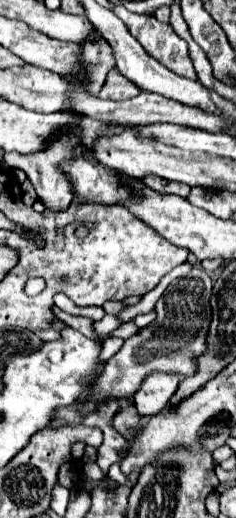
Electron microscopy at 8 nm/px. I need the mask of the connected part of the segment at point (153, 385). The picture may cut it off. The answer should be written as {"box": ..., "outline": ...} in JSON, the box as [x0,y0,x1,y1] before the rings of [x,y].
{"box":[134,372,180,416],"outline":[[[154,372],[150,374],[140,390],[134,394],[134,402],[136,402],[136,410],[140,416],[156,416],[158,412],[162,412],[168,404],[168,400],[172,398],[174,390],[178,388],[180,378],[176,374],[162,374],[162,372]]]}

